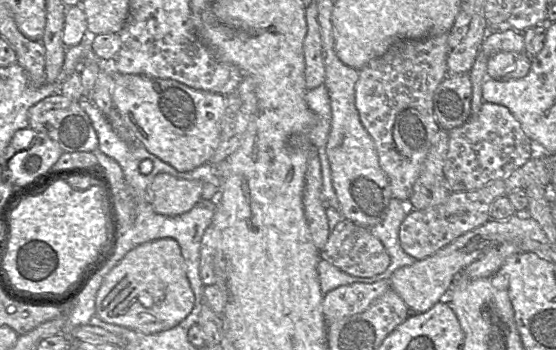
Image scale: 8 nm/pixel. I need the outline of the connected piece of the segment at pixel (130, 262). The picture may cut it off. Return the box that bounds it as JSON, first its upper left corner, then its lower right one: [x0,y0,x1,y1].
[96,238,195,334]

